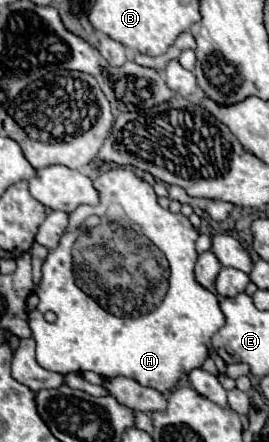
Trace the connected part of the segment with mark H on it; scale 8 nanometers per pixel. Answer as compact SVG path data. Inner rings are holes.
M113 167L99 175L93 185L99 189L101 203L95 207L83 205L69 215L69 227L61 237L57 249L49 251L43 263L41 285L35 289L39 305L29 313L29 325L33 339L37 341L37 363L43 369L57 373L83 373L95 371L105 379L129 377L145 387L153 387L161 393L171 391L181 377L201 367L211 351L211 337L225 325L225 315L219 309L217 297L195 281L193 265L197 261L195 241L199 233L191 227L189 219L181 213L171 213L157 203L153 187L141 181L133 169ZM91 215L107 217L139 235L145 235L157 245L169 261L169 291L163 303L137 319L115 317L101 309L89 295L85 295L73 277L71 247L77 237L87 231L85 219ZM45 311L57 315L55 323L43 319Z

